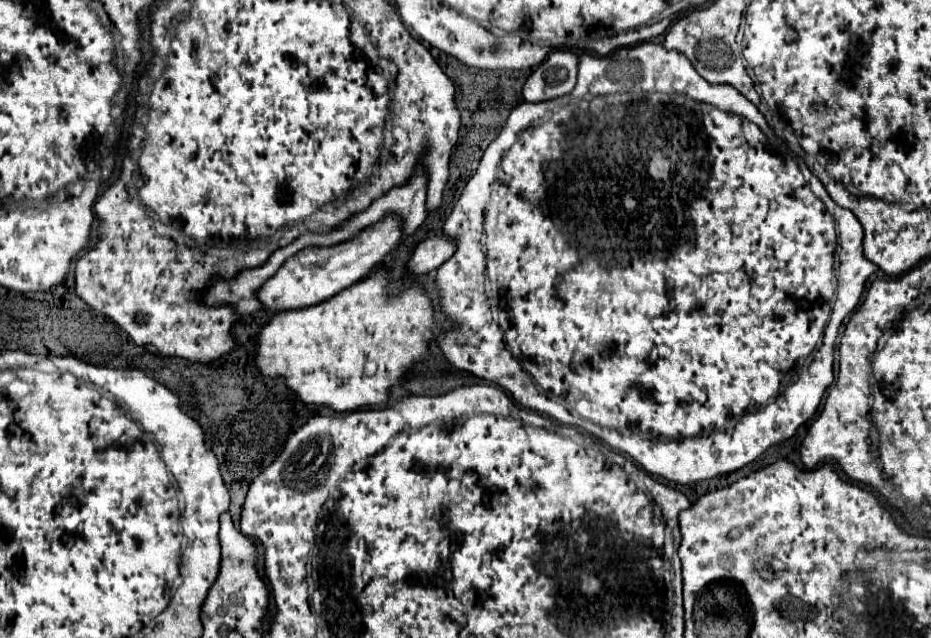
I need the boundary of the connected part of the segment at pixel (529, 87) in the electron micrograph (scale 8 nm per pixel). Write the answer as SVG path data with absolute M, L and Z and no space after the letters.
M552 51L522 87L524 101L540 103L570 93L576 85L578 57L570 51Z

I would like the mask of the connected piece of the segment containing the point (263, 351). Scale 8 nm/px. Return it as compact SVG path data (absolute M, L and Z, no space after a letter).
M378 271L338 295L298 311L276 313L268 325L258 333L256 367L264 377L280 377L298 395L300 401L312 405L326 405L334 411L354 411L362 407L376 407L388 399L388 389L402 381L408 369L424 359L428 351L426 333L434 325L432 301L414 283L402 289L398 297L386 297L388 273Z

